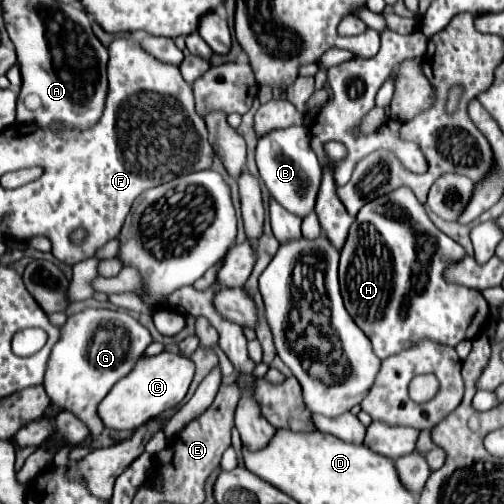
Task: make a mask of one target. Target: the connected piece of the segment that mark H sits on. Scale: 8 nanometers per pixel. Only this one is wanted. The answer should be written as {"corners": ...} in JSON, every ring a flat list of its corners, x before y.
{"corners":[[405,187,385,197,377,197,361,207,349,229,345,247,341,249,339,283,349,315,369,337,373,343,373,353,379,359,399,353,405,345,417,341,417,337,431,337,455,347,463,339,475,339,485,329,485,321,489,321,491,311,481,289,457,285,445,279,445,269,459,263,465,255,467,251,459,243,431,223,423,205]]}

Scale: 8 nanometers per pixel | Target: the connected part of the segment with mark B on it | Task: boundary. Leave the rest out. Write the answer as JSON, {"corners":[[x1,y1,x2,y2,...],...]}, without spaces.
{"corners":[[301,125,273,129,265,133,257,143,257,167,261,179,279,203,299,217,305,217,315,207,315,197,321,183,321,165,315,151,311,149,309,132]]}

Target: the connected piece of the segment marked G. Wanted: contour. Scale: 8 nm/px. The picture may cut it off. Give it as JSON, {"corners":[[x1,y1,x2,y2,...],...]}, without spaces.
{"corners":[[85,309,71,315,61,327,61,337,47,363,43,385,49,399,63,409,73,411,89,427,91,435,101,433,103,421,97,415,97,405,109,389,133,369,151,341,149,331,125,311]]}

